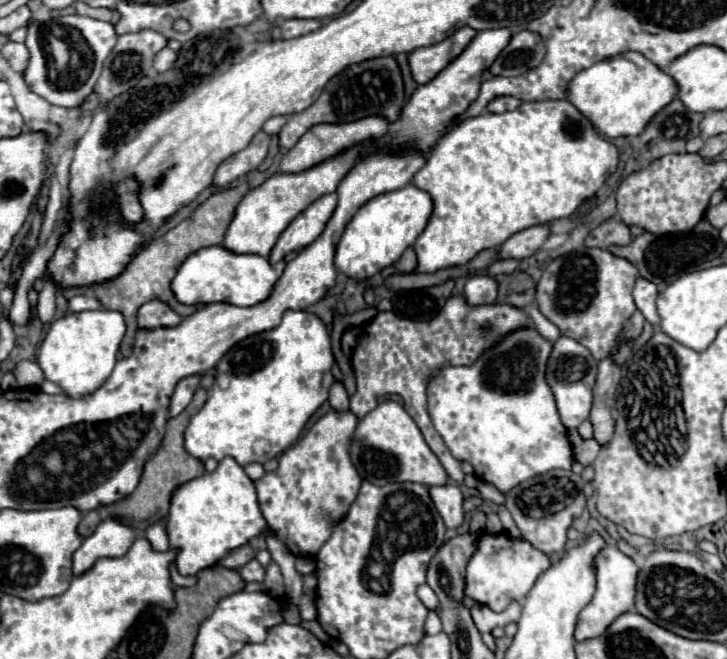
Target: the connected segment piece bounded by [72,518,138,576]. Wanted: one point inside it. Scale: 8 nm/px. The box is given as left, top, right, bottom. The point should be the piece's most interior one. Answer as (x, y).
(112, 538)

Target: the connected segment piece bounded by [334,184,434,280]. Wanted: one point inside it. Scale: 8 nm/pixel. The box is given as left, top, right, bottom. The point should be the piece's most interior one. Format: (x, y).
(383, 228)

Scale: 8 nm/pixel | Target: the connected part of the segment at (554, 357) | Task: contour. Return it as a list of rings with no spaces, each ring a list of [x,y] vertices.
[[[560,336],[554,344],[552,344],[552,354],[548,358],[546,364],[546,382],[556,398],[556,406],[558,406],[558,414],[562,424],[572,430],[578,428],[590,414],[590,406],[592,406],[592,388],[594,388],[594,380],[596,380],[596,370],[598,364],[592,358],[592,354],[576,340]]]

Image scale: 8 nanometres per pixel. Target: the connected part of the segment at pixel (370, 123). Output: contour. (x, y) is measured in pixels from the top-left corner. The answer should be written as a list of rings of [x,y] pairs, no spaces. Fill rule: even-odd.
[[[366,116],[366,118],[360,118],[360,120],[354,120],[354,122],[346,122],[346,124],[318,124],[318,126],[312,126],[300,140],[294,148],[290,148],[282,162],[280,162],[280,170],[282,172],[302,172],[338,152],[342,152],[344,148],[348,146],[354,146],[354,144],[360,144],[360,142],[368,142],[368,140],[376,140],[380,138],[386,130],[388,130],[388,120],[384,116]]]

